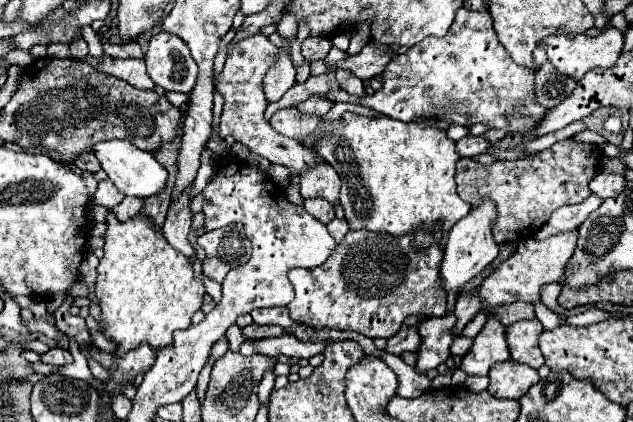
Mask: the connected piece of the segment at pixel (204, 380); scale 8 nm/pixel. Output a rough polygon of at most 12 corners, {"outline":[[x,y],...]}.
{"outline":[[210,357],[199,374],[196,390],[203,402],[215,361]]}

